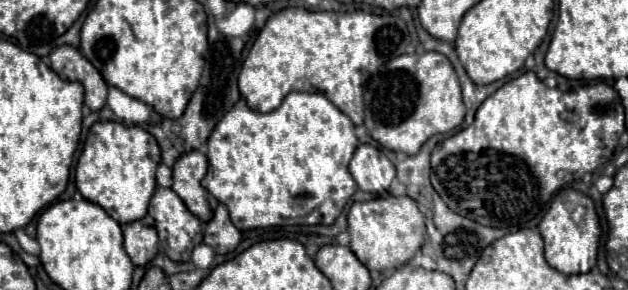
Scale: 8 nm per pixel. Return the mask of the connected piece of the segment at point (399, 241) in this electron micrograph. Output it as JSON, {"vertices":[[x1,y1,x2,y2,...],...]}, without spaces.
{"vertices":[[385,195,369,201,355,201,349,209,347,219,351,235,349,247,367,269,393,271,395,267,409,261,423,245,425,217,419,211,417,203,407,195]]}

